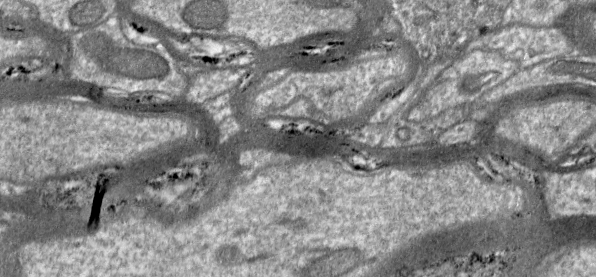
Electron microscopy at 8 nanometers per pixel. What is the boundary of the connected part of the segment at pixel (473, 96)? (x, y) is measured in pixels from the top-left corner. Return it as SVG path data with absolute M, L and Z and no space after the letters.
M475 49L461 54L446 68L425 91L421 100L407 114L411 122L421 122L438 116L443 111L475 103L485 92L501 84L519 71L519 64L504 58L496 51Z

